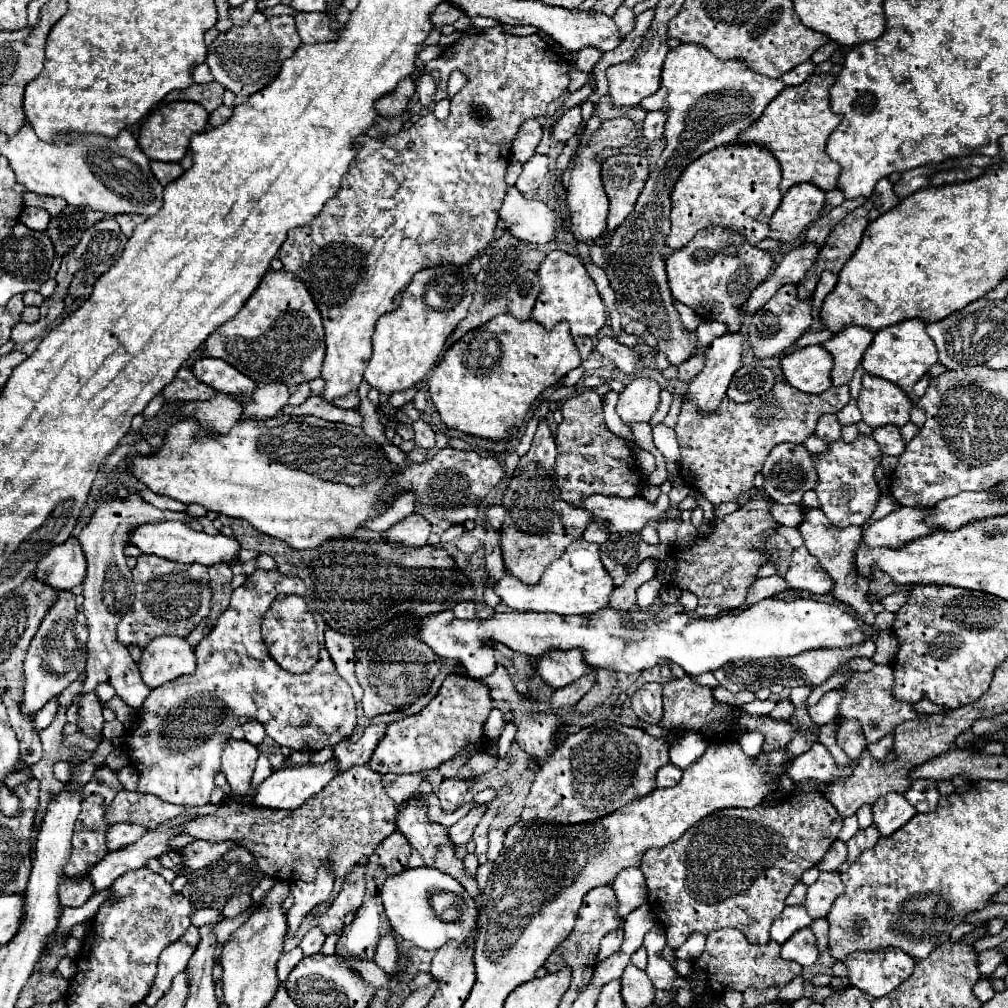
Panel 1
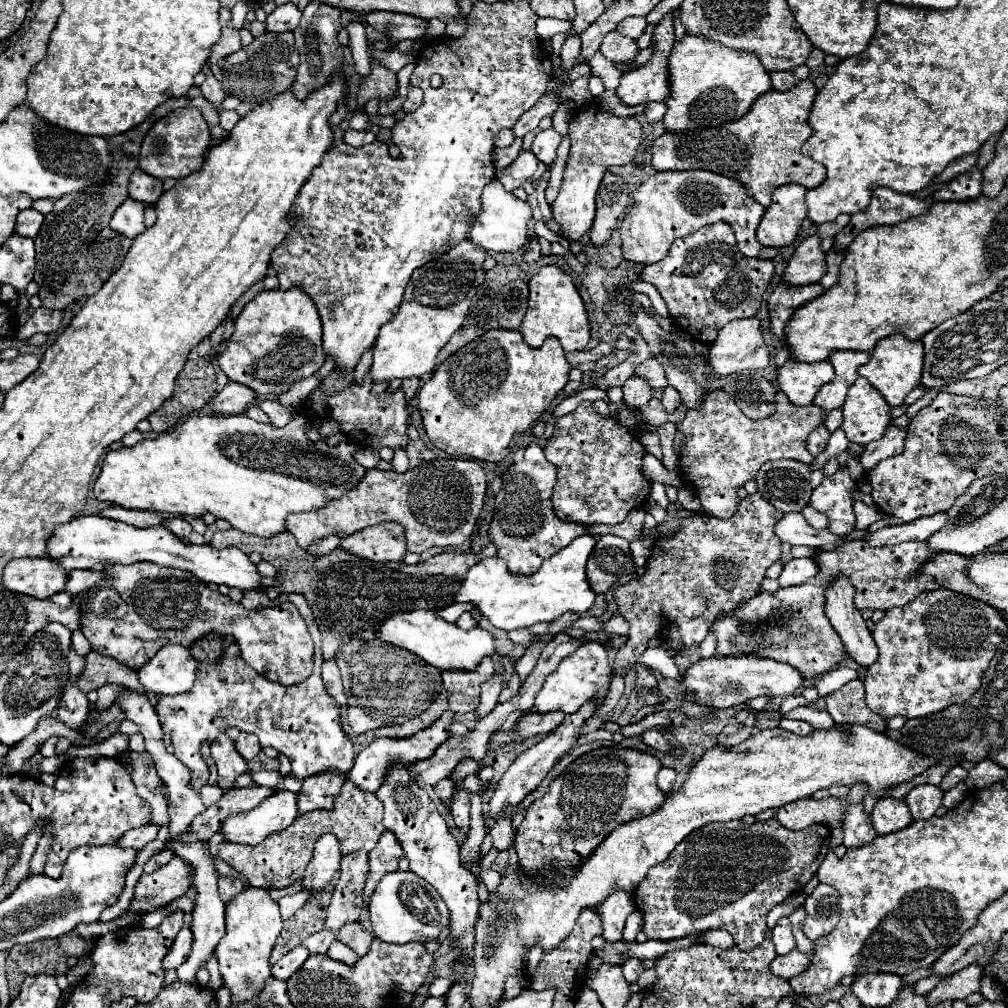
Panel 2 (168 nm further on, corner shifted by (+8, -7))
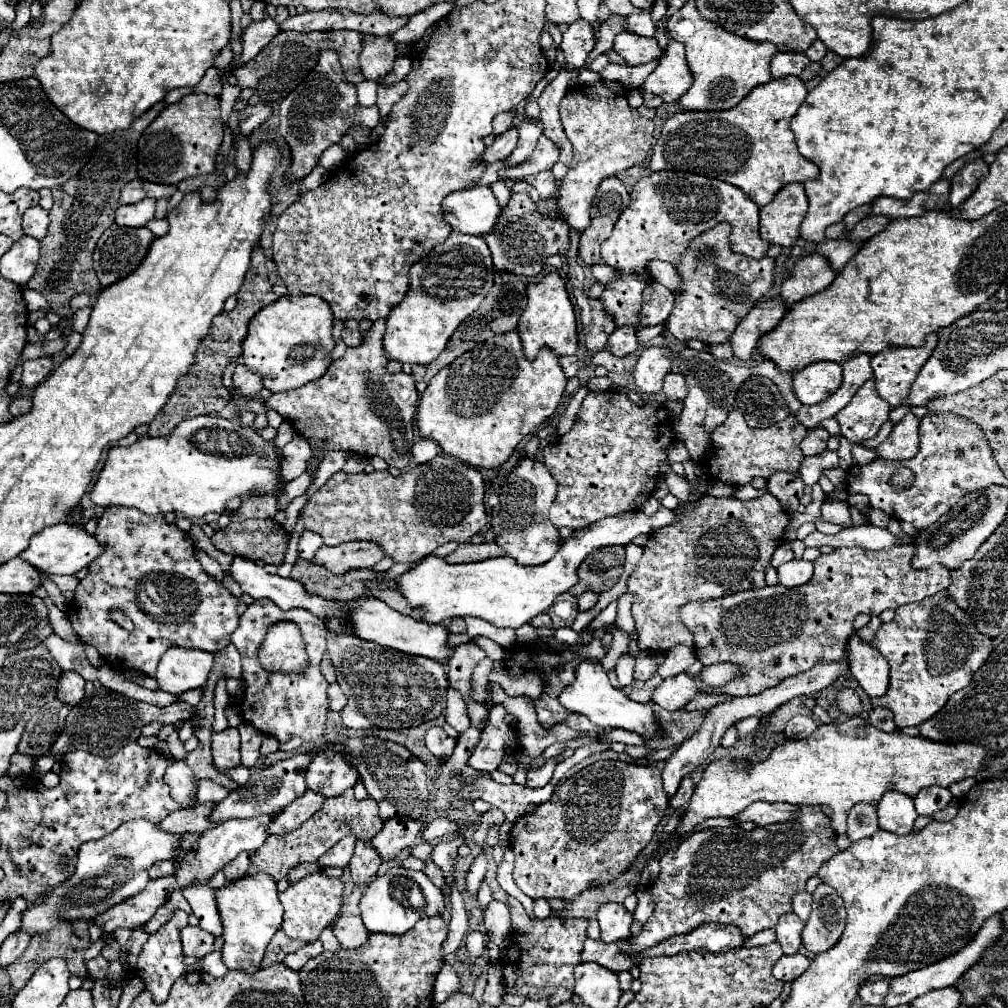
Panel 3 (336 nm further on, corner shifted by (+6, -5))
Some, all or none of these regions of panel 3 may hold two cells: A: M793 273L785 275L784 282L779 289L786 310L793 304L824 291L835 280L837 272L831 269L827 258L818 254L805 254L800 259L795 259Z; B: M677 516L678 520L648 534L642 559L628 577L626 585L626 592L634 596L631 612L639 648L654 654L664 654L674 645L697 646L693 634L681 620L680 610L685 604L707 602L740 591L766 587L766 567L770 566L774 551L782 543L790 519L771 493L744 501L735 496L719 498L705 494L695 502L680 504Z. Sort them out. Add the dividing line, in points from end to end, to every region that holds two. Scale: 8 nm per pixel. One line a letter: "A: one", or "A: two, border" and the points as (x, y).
A: one
B: one

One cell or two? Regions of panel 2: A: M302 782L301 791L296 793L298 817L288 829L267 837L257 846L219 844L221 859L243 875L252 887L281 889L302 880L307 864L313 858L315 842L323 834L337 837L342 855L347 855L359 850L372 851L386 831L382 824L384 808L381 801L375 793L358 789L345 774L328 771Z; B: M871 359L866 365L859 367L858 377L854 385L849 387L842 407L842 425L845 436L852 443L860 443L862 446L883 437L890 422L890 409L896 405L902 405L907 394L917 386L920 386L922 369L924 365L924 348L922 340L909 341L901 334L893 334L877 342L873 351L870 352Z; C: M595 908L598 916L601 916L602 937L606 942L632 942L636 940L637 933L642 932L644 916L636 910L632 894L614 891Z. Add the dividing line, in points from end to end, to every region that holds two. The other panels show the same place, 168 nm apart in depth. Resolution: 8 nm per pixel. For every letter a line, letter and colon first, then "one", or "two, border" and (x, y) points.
A: two, border (348, 778), (333, 797), (332, 807), (310, 810), (298, 816)
B: two, border (860, 377), (862, 376), (892, 407)
C: two, border (635, 909), (625, 920), (621, 934), (622, 939)

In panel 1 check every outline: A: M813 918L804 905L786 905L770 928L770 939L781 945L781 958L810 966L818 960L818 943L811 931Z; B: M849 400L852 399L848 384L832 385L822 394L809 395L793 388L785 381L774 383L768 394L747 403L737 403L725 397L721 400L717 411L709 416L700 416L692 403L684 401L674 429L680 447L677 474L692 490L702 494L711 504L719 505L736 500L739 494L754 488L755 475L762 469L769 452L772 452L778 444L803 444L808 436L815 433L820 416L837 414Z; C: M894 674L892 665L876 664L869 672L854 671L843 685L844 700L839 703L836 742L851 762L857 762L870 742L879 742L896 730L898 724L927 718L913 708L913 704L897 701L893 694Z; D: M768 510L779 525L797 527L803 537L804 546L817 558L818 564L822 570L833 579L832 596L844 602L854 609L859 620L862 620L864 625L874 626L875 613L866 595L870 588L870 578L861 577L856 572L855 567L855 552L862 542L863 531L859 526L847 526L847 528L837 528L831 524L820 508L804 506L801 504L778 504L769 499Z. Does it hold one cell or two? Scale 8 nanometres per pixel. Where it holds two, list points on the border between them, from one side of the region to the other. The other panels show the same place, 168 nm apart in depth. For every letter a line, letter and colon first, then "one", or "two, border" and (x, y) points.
A: two, border (809, 927), (803, 926), (797, 929), (781, 945)
B: one
C: two, border (838, 717), (854, 717), (860, 723), (861, 733), (868, 742)
D: two, border (802, 505), (803, 519), (795, 526)

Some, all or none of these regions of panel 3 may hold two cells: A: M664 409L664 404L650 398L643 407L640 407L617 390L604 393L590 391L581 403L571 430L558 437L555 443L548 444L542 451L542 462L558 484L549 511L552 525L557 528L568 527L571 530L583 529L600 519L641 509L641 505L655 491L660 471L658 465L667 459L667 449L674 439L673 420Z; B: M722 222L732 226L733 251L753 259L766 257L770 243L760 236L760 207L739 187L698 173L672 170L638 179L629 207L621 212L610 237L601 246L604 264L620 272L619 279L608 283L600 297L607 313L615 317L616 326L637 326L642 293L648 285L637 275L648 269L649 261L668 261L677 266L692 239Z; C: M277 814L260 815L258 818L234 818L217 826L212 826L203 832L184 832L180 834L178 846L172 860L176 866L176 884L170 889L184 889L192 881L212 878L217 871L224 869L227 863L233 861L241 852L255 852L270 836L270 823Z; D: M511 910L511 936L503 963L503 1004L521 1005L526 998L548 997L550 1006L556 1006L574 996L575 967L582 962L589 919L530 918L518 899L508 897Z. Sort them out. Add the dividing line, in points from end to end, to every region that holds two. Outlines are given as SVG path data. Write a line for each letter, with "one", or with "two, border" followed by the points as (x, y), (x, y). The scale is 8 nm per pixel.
A: one
B: one
C: two, border (202, 832), (197, 843), (197, 849), (189, 853), (176, 868)
D: one

